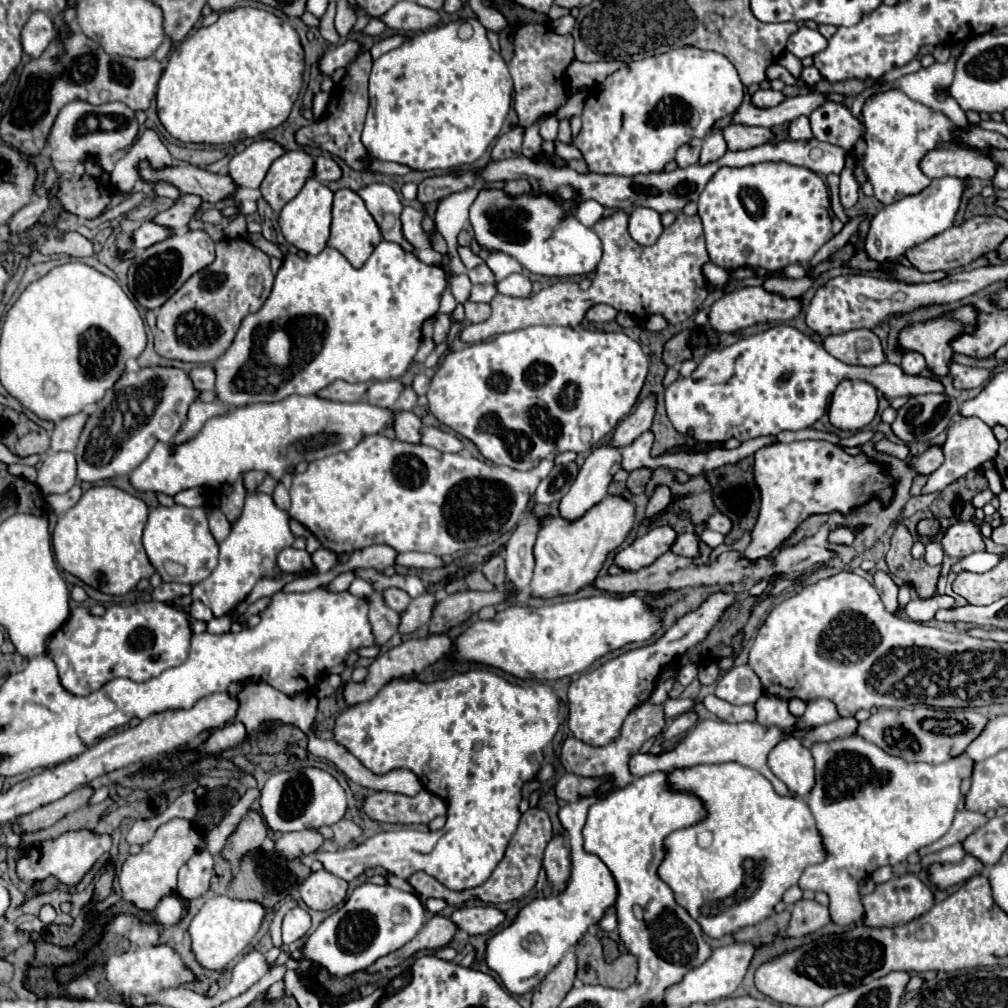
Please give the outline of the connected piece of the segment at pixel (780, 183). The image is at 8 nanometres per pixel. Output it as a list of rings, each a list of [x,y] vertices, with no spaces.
[[[792,164],[720,168],[698,198],[698,216],[704,224],[710,262],[722,268],[752,266],[778,270],[788,264],[806,264],[834,236],[826,182],[816,172]]]

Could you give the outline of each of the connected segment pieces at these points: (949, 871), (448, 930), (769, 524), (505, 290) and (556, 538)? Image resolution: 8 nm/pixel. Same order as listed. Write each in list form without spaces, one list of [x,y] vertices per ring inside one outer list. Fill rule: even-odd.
[[[966,854],[956,864],[950,864],[950,862],[946,862],[946,864],[930,864],[928,866],[928,880],[934,886],[938,886],[940,890],[946,890],[950,886],[956,886],[956,884],[962,884],[962,882],[970,880],[976,874],[982,874],[984,868],[986,866],[978,858]]]
[[[432,916],[420,930],[420,934],[410,940],[404,948],[398,950],[398,954],[402,958],[412,958],[416,952],[420,950],[438,950],[444,948],[452,942],[452,938],[456,936],[458,926],[444,916]]]
[[[802,440],[802,442],[790,442],[790,444],[770,444],[754,452],[754,480],[760,490],[760,516],[752,530],[752,540],[748,548],[744,550],[744,556],[748,560],[758,560],[760,556],[770,556],[774,548],[778,548],[810,514],[828,514],[834,510],[848,512],[854,506],[864,504],[872,494],[876,494],[884,504],[892,498],[892,478],[888,478],[882,468],[874,462],[870,462],[864,454],[850,456],[836,444],[824,442],[824,440]]]
[[[510,274],[502,282],[498,282],[498,292],[506,296],[530,296],[532,294],[532,284],[526,276],[522,274]]]
[[[606,496],[602,502],[594,504],[578,520],[566,520],[562,516],[556,516],[548,524],[544,524],[538,530],[538,536],[534,542],[536,568],[530,584],[532,596],[548,600],[556,596],[576,594],[592,586],[608,554],[616,552],[616,548],[628,538],[630,530],[634,528],[634,516],[636,516],[634,502],[626,500],[624,496]],[[620,508],[624,508],[624,514],[618,514]]]

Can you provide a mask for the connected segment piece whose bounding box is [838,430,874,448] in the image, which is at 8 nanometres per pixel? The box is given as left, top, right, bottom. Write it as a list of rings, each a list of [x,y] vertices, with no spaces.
[[[859,431],[857,433],[854,433],[851,437],[849,438],[840,438],[838,440],[838,446],[842,446],[842,448],[848,448],[848,447],[854,447],[858,445],[863,445],[869,441],[874,436],[873,431]]]

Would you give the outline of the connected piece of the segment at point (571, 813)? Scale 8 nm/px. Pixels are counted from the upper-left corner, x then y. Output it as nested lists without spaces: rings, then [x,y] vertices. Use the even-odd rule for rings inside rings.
[[[608,794],[580,798],[578,802],[570,802],[558,810],[560,824],[568,832],[568,842],[572,850],[572,876],[568,880],[566,892],[550,898],[536,898],[526,904],[516,920],[504,930],[496,932],[486,942],[486,964],[492,972],[496,972],[510,994],[526,994],[534,990],[544,976],[562,960],[564,952],[574,946],[588,926],[598,924],[604,912],[616,902],[616,882],[612,874],[596,856],[584,852],[582,848],[582,826],[586,822],[588,808]]]

